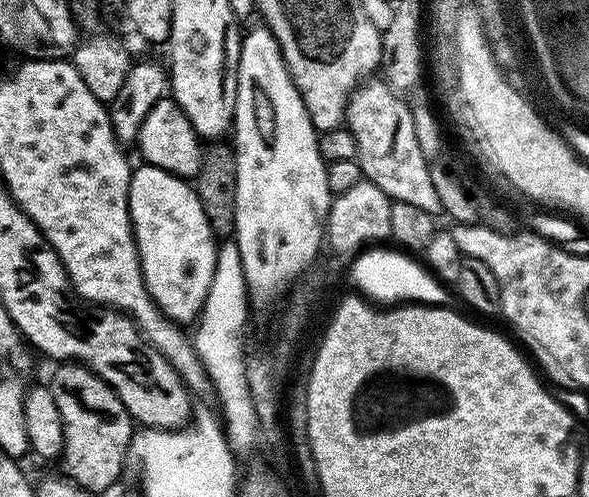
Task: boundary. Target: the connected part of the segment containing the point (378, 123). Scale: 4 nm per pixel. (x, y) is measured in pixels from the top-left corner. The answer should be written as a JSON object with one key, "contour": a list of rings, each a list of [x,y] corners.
{"contour":[[[367,79],[350,96],[344,124],[356,138],[357,162],[365,179],[380,186],[391,201],[409,202],[412,206],[420,206],[420,210],[438,214],[442,207],[440,198],[436,198],[436,186],[432,186],[430,164],[420,150],[420,142],[416,142],[410,104],[401,98],[385,79]]]}

